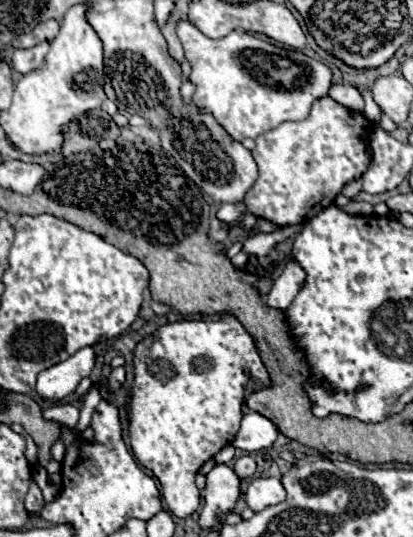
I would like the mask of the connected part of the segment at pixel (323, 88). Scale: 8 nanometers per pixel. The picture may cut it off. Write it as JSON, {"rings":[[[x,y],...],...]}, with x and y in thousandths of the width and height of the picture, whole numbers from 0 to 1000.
{"rings":[[[433,37],[429,67],[443,82],[448,108],[462,119],[458,149],[472,160],[462,194],[477,197],[487,209],[511,212],[545,238],[545,246],[574,264],[584,264],[588,257],[622,257],[627,250],[651,246],[700,223],[738,223],[753,209],[753,194],[763,186],[792,179],[797,164],[806,156],[806,134],[792,119],[758,112],[722,95],[705,95],[695,102],[709,115],[751,127],[743,156],[709,164],[707,169],[683,162],[666,166],[632,156],[605,138],[593,115],[579,108],[579,97],[613,93],[683,104],[685,93],[656,78],[642,78],[642,74],[593,60],[593,56],[564,56],[550,67],[516,74],[516,71],[501,71],[496,63],[487,63],[482,52],[467,48],[458,37]]]}

